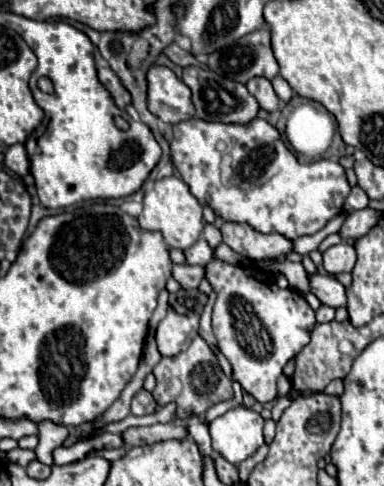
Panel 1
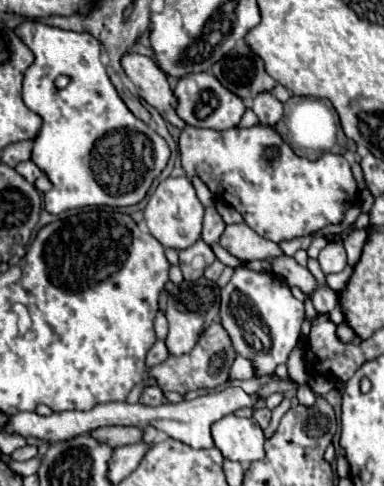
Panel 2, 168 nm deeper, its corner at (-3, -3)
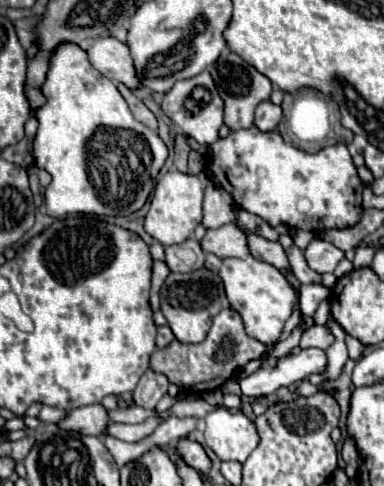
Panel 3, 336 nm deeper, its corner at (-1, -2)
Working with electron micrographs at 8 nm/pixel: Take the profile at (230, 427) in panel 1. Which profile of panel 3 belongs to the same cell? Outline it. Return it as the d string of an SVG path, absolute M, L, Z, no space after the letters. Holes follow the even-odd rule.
M216 408L204 418L204 440L220 460L244 462L248 454L258 446L256 426L242 412L230 412L228 408Z

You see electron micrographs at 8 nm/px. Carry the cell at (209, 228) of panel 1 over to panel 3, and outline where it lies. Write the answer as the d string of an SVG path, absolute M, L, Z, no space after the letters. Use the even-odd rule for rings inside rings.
M208 186L204 190L204 228L220 228L222 224L236 222L236 204L232 196L220 186Z

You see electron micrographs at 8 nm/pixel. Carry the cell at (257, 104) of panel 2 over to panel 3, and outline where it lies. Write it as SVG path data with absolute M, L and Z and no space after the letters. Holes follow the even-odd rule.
M270 100L262 102L256 108L256 122L254 124L258 126L258 130L272 132L272 130L276 130L276 126L278 126L280 120L282 120L282 108L276 106L276 104L272 104Z

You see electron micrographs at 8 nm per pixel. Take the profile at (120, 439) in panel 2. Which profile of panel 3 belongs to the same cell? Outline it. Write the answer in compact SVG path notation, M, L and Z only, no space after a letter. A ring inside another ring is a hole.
M88 404L88 406L72 408L58 422L62 430L76 430L80 434L92 434L92 436L106 436L104 434L106 424L108 424L108 416L102 404Z

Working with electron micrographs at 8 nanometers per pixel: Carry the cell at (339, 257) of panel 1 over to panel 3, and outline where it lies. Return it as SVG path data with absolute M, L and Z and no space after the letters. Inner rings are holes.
M314 238L304 250L304 258L314 272L326 274L326 272L334 272L336 264L344 258L344 252L322 238Z

